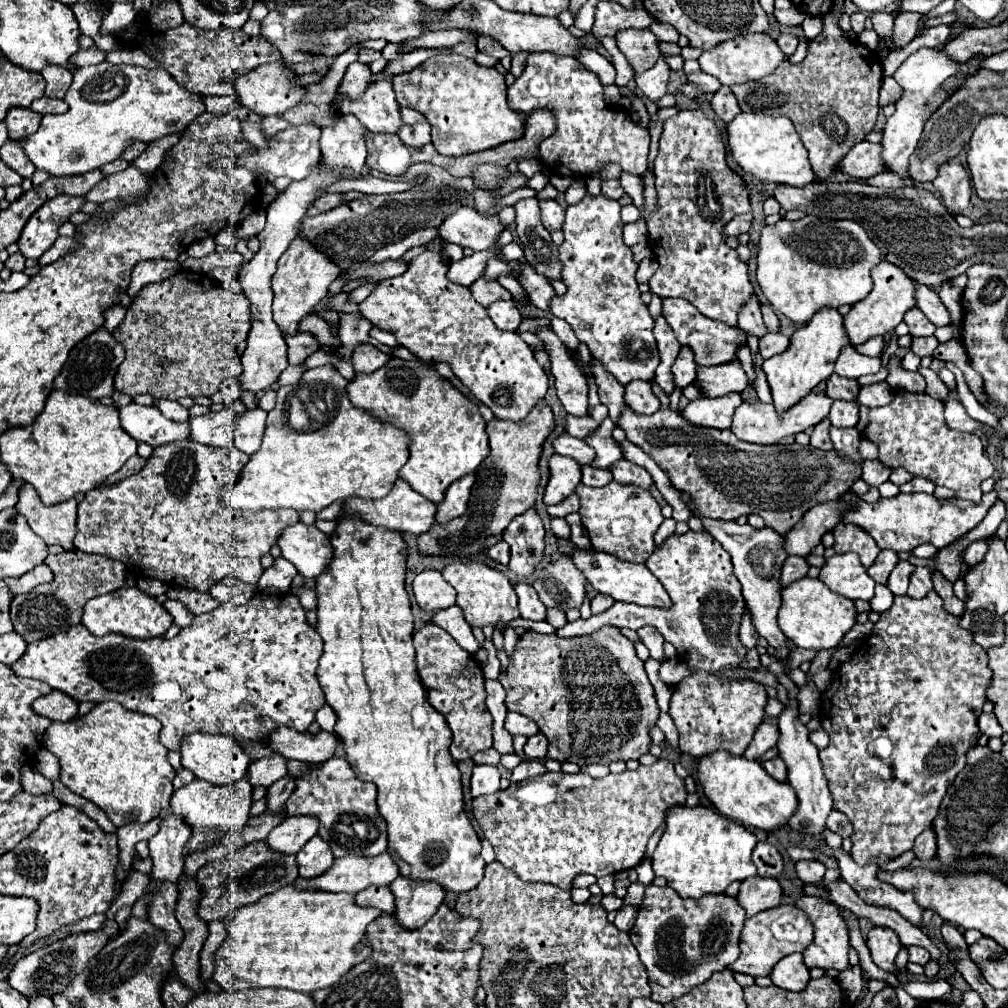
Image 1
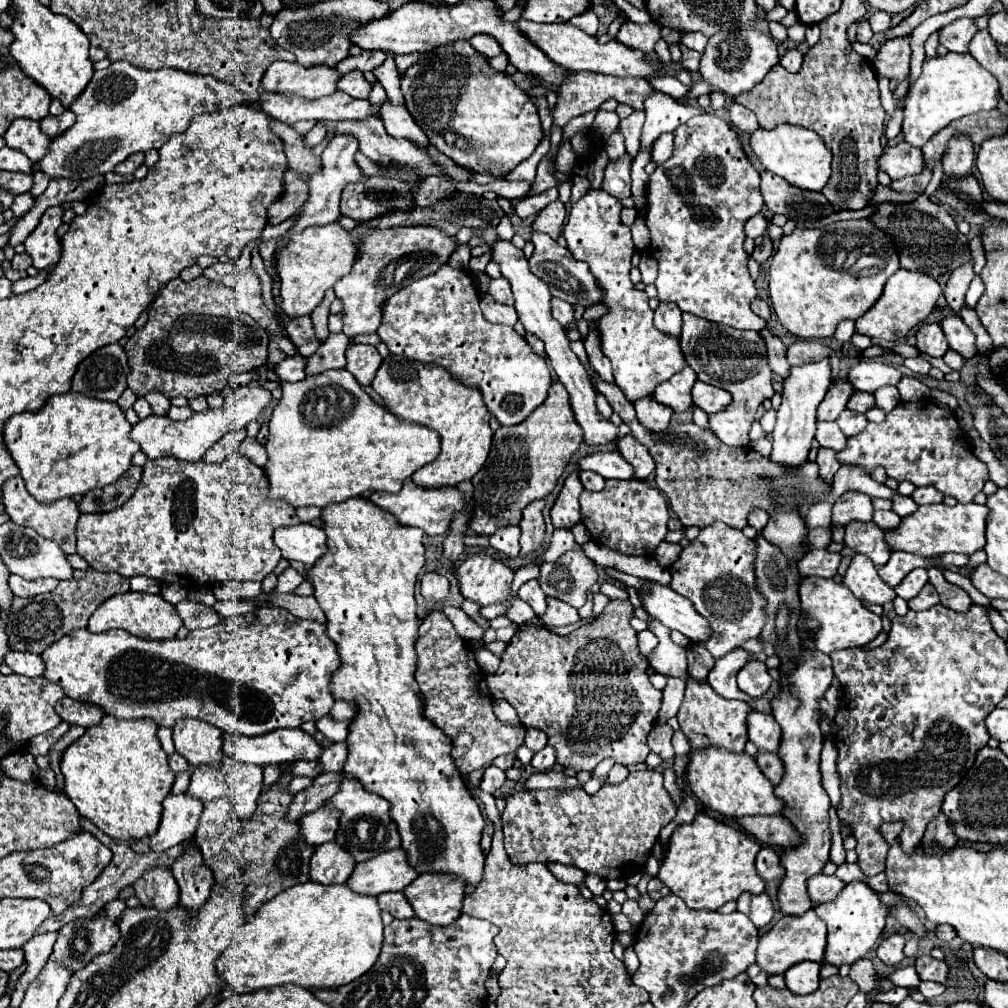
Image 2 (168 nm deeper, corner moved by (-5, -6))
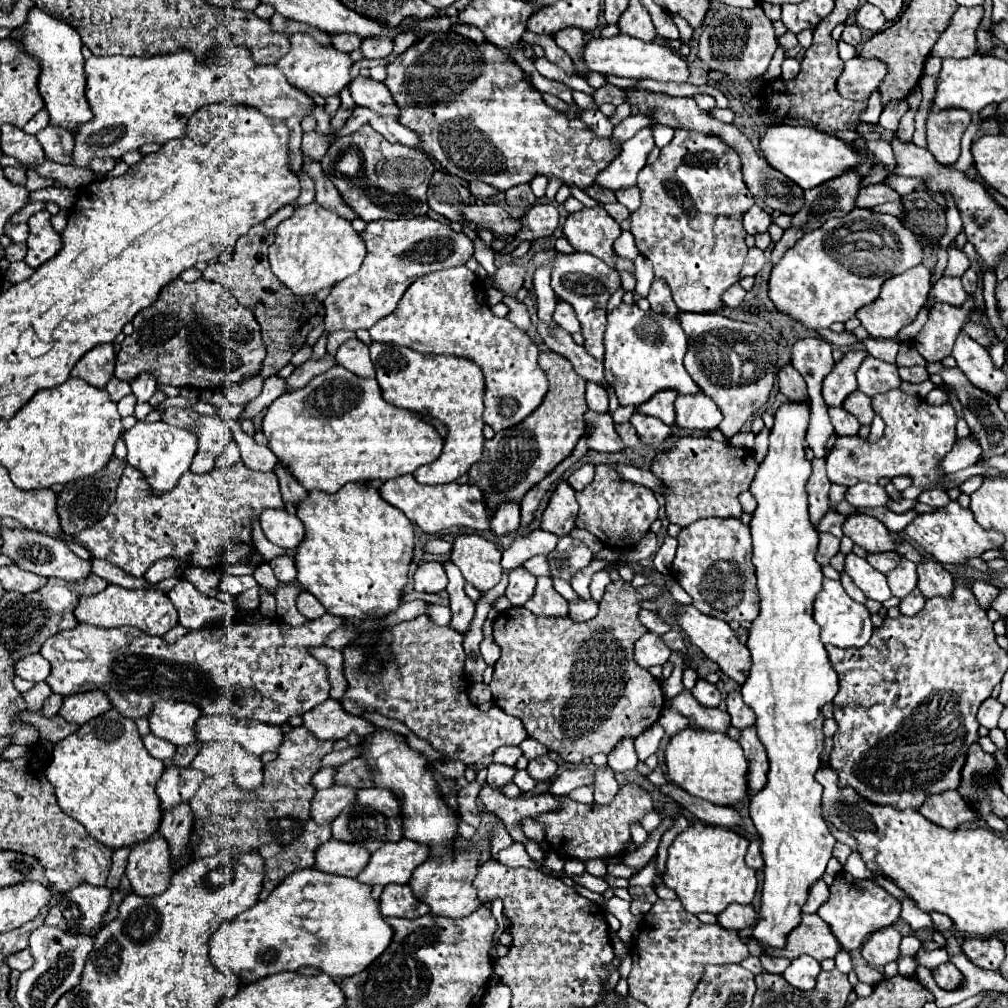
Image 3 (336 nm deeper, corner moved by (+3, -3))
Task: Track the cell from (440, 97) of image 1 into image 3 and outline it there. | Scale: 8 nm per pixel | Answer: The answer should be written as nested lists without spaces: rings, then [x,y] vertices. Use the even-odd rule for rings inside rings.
[[[454,31],[430,33],[400,53],[388,67],[386,87],[400,107],[398,121],[420,135],[422,149],[432,155],[444,171],[468,183],[482,181],[500,191],[530,183],[536,175],[556,177],[564,185],[588,189],[594,177],[620,155],[620,143],[612,137],[600,139],[580,117],[568,117],[546,105],[542,93],[524,77],[514,59],[492,43],[474,43]]]

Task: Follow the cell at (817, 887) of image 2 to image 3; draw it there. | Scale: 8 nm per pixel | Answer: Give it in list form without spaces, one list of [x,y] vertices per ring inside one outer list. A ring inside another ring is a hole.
[[[820,879],[820,881],[818,881],[814,887],[812,887],[810,897],[808,897],[808,901],[804,903],[802,911],[804,911],[804,913],[816,913],[816,911],[820,909],[820,905],[822,905],[822,903],[826,903],[828,895],[830,895],[828,885],[826,885],[826,883]]]

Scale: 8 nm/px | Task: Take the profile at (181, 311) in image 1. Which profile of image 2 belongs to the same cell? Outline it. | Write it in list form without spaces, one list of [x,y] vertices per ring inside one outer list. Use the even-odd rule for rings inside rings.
[[[204,276],[192,282],[174,278],[158,292],[156,300],[152,302],[148,322],[140,330],[136,330],[136,334],[128,338],[124,346],[130,364],[128,388],[136,396],[160,392],[166,398],[184,396],[188,400],[220,392],[228,384],[230,376],[250,372],[264,364],[264,358],[268,354],[268,332],[260,332],[260,326],[248,314],[236,310],[232,288],[224,286],[222,282],[212,282]]]

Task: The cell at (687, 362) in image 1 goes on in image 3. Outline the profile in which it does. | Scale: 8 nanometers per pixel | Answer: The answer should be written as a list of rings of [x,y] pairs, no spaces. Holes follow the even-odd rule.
[[[660,391],[660,395],[654,395],[648,403],[642,403],[636,411],[648,417],[656,417],[666,425],[674,425],[674,401],[676,393],[674,391]]]

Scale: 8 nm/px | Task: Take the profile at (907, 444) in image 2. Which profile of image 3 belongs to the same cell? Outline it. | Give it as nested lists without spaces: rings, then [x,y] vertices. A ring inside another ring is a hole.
[[[892,389],[888,393],[882,393],[882,395],[876,395],[872,397],[872,409],[874,413],[878,413],[884,423],[886,423],[886,431],[884,431],[884,437],[878,441],[878,443],[870,443],[868,439],[858,439],[856,435],[854,437],[838,437],[836,439],[836,445],[832,449],[832,453],[826,457],[826,469],[828,469],[828,479],[832,483],[838,483],[838,485],[846,485],[846,487],[852,487],[860,481],[866,481],[866,483],[878,483],[880,477],[896,477],[896,475],[904,475],[908,473],[912,479],[914,479],[914,485],[916,487],[924,487],[928,483],[938,483],[938,479],[942,477],[938,473],[940,469],[940,461],[944,459],[944,455],[952,449],[952,445],[956,443],[956,413],[952,409],[950,403],[944,403],[944,405],[930,405],[926,403],[924,399],[920,397],[914,397],[914,395],[906,395],[904,391],[900,389]]]

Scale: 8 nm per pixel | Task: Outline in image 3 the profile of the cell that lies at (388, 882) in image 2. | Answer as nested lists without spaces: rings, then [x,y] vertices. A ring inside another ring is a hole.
[[[410,839],[384,843],[382,849],[372,853],[368,867],[356,877],[368,885],[404,885],[410,881],[412,871],[430,857],[430,847]]]

